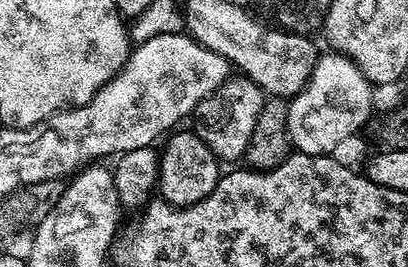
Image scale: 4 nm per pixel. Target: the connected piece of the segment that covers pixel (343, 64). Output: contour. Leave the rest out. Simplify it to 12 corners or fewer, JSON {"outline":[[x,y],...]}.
{"outline":[[318,56],[289,101],[287,141],[333,155],[373,109],[355,62]]}

